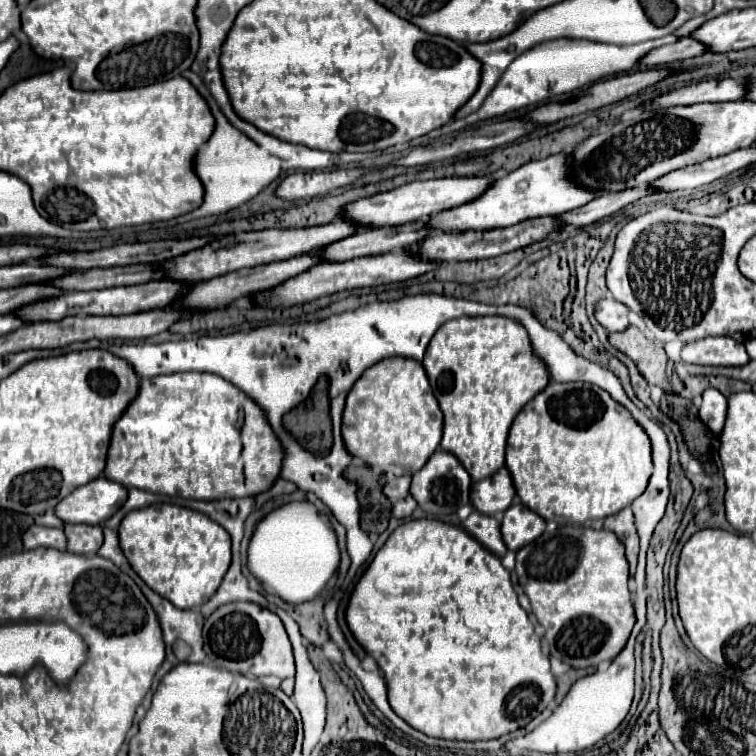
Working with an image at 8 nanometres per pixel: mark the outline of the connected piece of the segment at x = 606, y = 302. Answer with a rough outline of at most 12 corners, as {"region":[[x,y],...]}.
{"region":[[614,298],[596,304],[596,320],[610,332],[628,328],[628,306]]}

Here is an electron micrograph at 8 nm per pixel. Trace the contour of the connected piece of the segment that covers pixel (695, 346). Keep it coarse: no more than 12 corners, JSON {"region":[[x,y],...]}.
{"region":[[716,336],[688,344],[680,360],[746,366],[744,344]]}

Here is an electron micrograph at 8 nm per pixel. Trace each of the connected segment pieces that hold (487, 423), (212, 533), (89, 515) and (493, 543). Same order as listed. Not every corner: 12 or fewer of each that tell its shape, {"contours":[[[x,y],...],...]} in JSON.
{"contours":[[[506,316],[440,326],[422,364],[474,482],[550,382]],[[152,504],[120,546],[176,608],[212,598],[230,536],[202,512]],[[104,476],[58,506],[62,522],[104,524],[128,490]],[[472,512],[464,528],[496,556],[504,556],[500,524],[494,516]]]}

